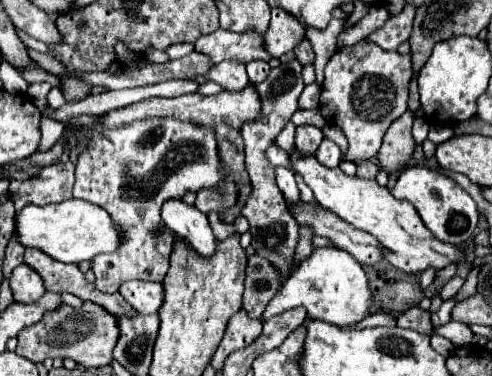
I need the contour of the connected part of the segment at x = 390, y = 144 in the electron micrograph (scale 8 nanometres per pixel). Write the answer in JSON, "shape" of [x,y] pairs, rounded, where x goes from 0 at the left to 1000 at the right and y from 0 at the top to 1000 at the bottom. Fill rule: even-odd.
{"shape":[[[823,295],[811,311],[811,322],[795,327],[795,338],[787,343],[774,402],[766,412],[774,449],[783,449],[787,460],[823,449],[827,428],[835,423],[839,396],[843,396],[843,370],[835,359],[839,322],[843,322],[843,306],[835,295]]]}

